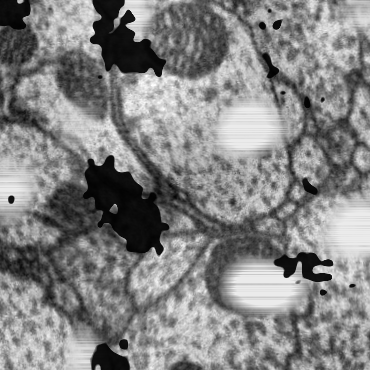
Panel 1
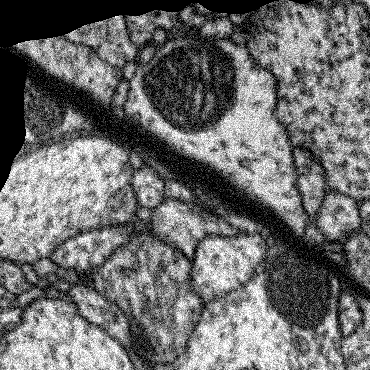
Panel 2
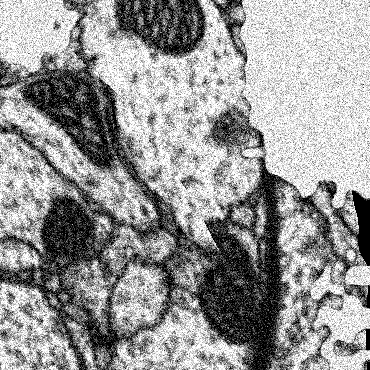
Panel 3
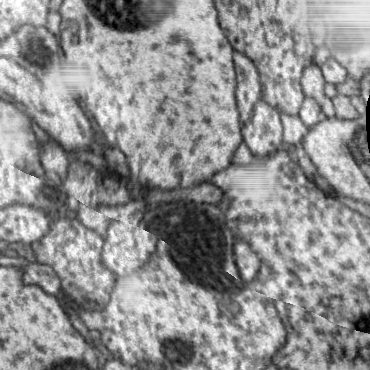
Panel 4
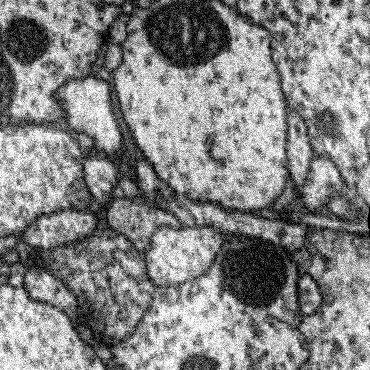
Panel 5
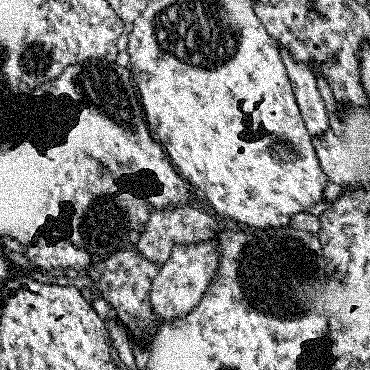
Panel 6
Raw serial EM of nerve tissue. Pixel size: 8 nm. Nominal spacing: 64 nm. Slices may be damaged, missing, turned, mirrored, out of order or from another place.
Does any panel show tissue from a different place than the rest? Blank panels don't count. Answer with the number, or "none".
none

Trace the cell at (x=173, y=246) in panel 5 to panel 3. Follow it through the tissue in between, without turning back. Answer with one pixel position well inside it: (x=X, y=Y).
(x=140, y=295)

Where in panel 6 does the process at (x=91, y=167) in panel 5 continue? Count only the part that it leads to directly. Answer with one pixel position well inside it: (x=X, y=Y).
(x=139, y=212)

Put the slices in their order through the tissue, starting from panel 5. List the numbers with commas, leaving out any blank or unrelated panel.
5, 2, 4, 1, 6, 3

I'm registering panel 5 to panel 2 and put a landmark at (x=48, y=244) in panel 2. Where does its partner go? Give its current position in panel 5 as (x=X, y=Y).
(x=13, y=217)

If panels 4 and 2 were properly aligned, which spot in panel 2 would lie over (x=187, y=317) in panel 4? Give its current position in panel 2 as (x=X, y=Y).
(x=258, y=351)

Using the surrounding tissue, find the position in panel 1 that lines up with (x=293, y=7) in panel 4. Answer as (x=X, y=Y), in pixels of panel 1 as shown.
(x=344, y=38)

